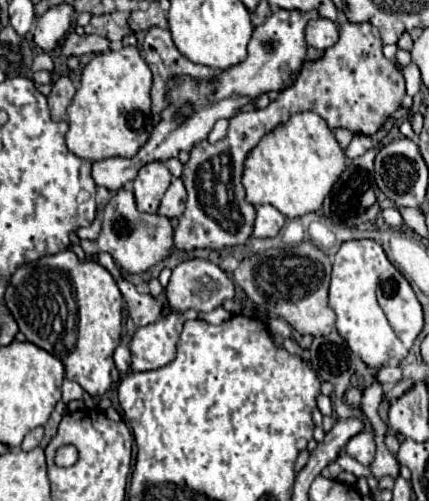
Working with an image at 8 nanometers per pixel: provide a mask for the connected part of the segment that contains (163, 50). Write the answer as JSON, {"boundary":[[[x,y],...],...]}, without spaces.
{"boundary":[[[152,27],[142,43],[142,53],[154,75],[154,83],[152,83],[154,125],[158,123],[160,113],[166,107],[166,77],[190,75],[198,81],[204,81],[204,79],[212,79],[212,75],[214,75],[214,71],[210,67],[196,65],[190,59],[186,59],[174,45],[168,29]]]}

